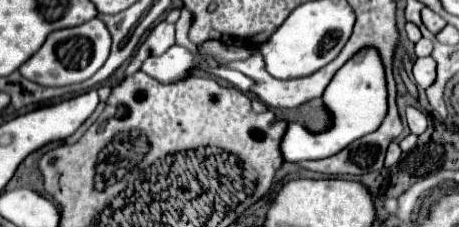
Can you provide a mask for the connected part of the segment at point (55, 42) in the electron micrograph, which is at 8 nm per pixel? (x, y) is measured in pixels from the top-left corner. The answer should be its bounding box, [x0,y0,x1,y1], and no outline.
[19,18,111,86]

